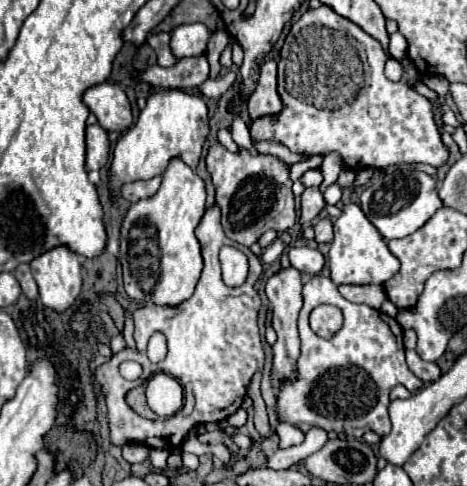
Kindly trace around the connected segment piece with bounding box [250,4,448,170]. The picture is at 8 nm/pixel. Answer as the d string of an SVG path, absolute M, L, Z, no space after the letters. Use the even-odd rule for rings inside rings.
M330 6L308 10L292 24L288 32L280 62L278 62L278 88L284 100L284 112L276 118L260 118L250 124L254 140L276 140L294 152L328 154L338 152L348 168L382 170L398 162L422 162L442 166L448 160L448 150L442 144L434 110L428 98L408 88L404 82L390 82L384 76L386 54L378 40L366 34L348 18L336 14Z

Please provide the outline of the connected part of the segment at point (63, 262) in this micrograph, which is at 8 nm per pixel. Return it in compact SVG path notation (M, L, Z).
M54 248L32 260L30 268L40 288L40 300L46 308L62 314L78 300L82 278L78 256L74 252L68 252L68 248Z

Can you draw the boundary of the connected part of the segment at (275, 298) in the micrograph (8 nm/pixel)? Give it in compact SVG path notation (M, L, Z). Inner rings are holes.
M294 268L276 272L268 280L268 284L266 284L266 296L270 300L270 306L274 308L272 326L274 326L274 330L278 334L278 340L272 346L272 350L274 350L272 384L274 384L276 390L280 390L282 384L296 380L296 360L300 358L300 338L298 338L298 328L296 328L298 312L302 308L302 280L300 280L300 272L296 272Z

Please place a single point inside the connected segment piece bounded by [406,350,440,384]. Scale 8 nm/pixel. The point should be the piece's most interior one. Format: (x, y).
(428, 372)

